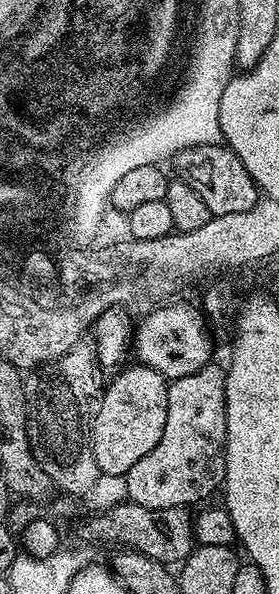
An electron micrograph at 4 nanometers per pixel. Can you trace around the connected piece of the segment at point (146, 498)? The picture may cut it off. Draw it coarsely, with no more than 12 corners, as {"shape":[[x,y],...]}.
{"shape":[[226,370],[168,385],[160,444],[124,475],[144,508],[205,503],[226,476]]}

